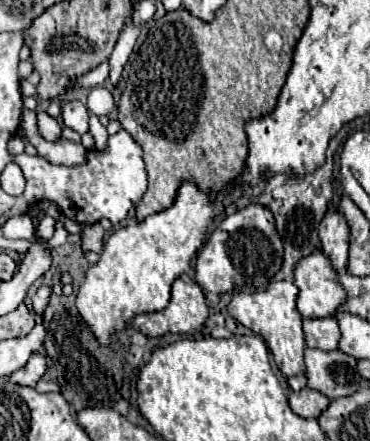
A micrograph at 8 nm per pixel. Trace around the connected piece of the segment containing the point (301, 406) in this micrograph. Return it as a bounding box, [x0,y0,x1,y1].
[289,388,329,418]

